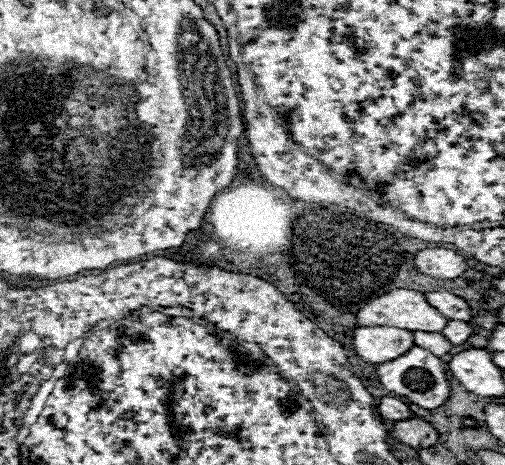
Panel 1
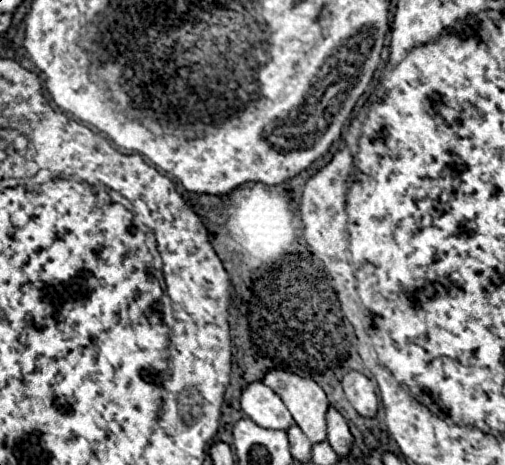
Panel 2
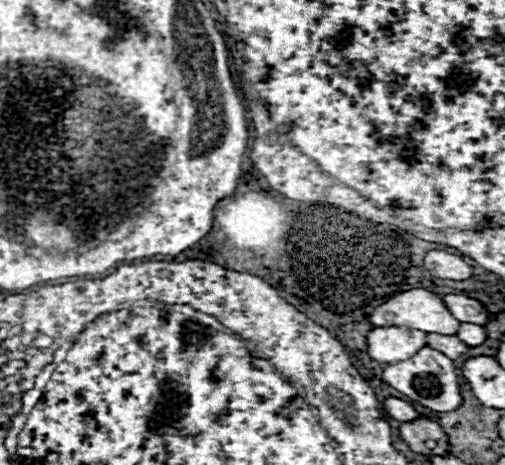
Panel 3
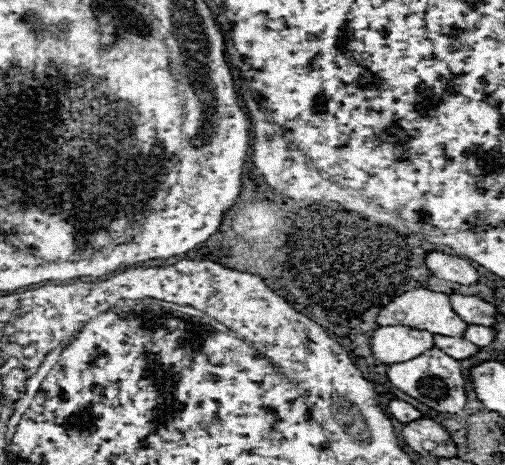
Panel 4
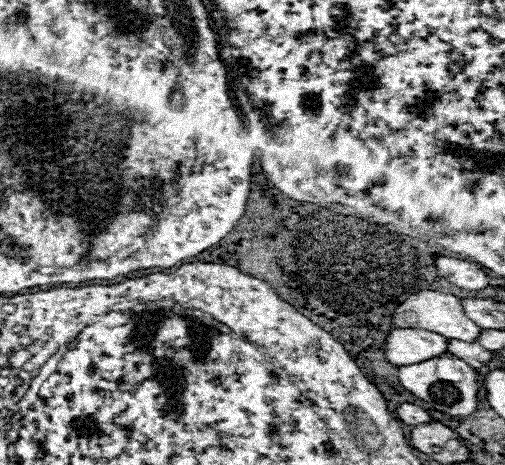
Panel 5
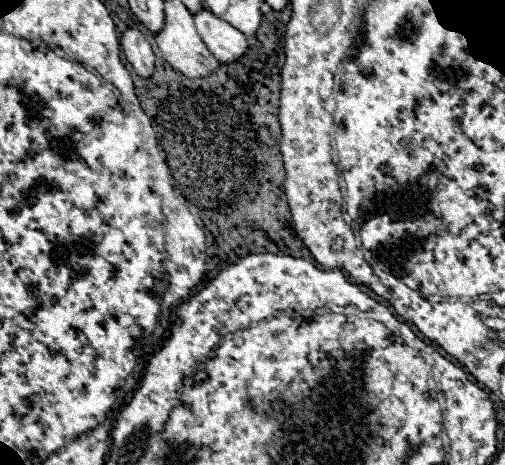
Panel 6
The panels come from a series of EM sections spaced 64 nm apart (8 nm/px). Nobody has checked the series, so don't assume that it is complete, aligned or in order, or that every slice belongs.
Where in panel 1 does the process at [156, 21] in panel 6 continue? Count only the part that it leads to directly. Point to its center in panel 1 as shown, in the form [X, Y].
[455, 308]

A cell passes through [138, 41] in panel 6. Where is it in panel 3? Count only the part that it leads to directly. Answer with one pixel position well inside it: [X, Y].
[440, 264]

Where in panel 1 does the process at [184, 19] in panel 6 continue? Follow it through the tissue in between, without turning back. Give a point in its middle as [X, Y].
[408, 310]

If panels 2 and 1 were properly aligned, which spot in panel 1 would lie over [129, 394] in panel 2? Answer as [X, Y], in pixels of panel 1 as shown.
[286, 433]

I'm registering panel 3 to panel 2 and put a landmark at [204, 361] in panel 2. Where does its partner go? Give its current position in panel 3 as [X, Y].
[313, 356]

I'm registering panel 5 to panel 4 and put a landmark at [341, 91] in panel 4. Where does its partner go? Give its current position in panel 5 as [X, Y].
[335, 89]

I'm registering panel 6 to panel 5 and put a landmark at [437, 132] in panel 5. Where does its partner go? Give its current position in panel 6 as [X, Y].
[50, 162]

